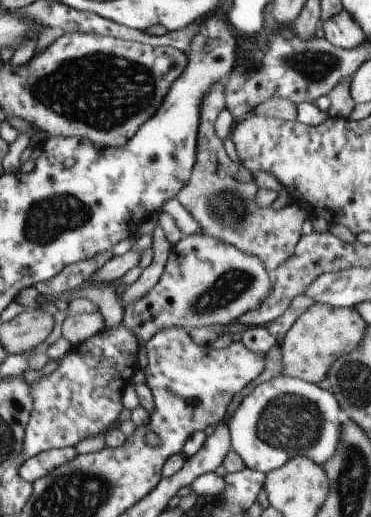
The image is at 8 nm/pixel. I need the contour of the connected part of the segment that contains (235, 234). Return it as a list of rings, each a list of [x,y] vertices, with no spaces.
[[[221,79],[203,101],[197,163],[190,182],[179,192],[177,198],[195,218],[203,235],[221,239],[241,252],[259,257],[266,269],[273,273],[293,254],[305,212],[295,202],[283,205],[280,209],[264,207],[257,202],[260,188],[251,170],[242,162],[229,158],[223,140],[215,132],[217,116],[225,110],[225,87],[225,79]]]

